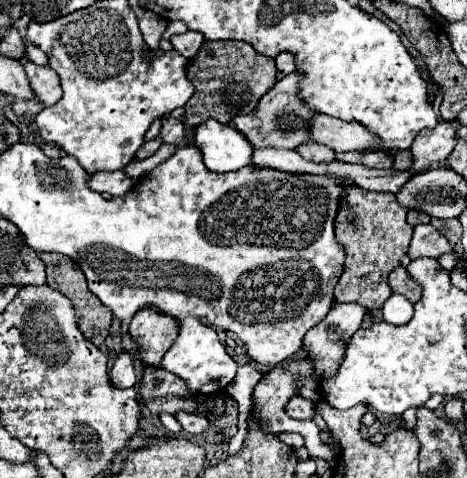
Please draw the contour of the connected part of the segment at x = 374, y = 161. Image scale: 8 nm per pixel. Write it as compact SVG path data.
M378 150L378 152L364 152L364 154L356 154L356 152L346 152L346 154L336 154L338 160L342 162L358 162L364 164L366 168L392 168L392 154L388 154L386 150Z

